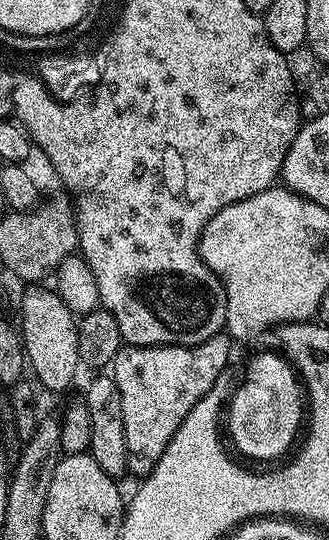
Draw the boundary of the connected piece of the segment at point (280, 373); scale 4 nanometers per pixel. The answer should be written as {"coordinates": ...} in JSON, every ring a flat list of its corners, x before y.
{"coordinates":[[261,353,255,356,250,361,239,387,236,389,236,391,234,388,227,407,227,416,229,415,229,433,238,451,241,454,257,461,269,461,271,459,277,459,283,456,290,449,297,435,297,431,301,423,301,403,303,404,303,391,299,382,298,374,296,373,294,366,291,365,291,363,282,354,280,354,279,356,275,353]]}

